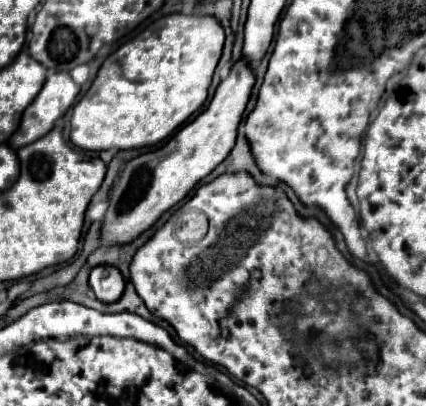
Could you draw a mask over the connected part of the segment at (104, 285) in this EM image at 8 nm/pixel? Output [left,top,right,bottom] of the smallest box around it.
[89,265,125,303]

